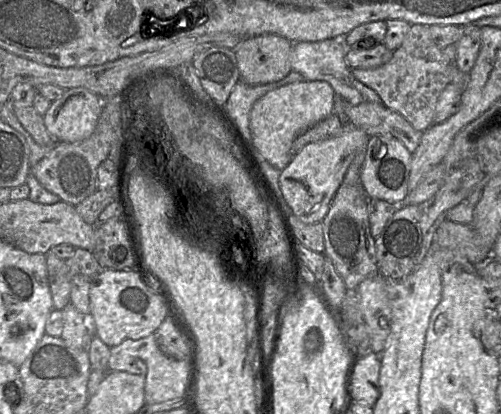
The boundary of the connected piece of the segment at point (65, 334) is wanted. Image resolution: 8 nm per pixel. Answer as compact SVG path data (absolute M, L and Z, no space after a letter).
M68 304L61 312L63 318L61 338L73 347L89 349L95 334L91 316L78 312L72 304Z

